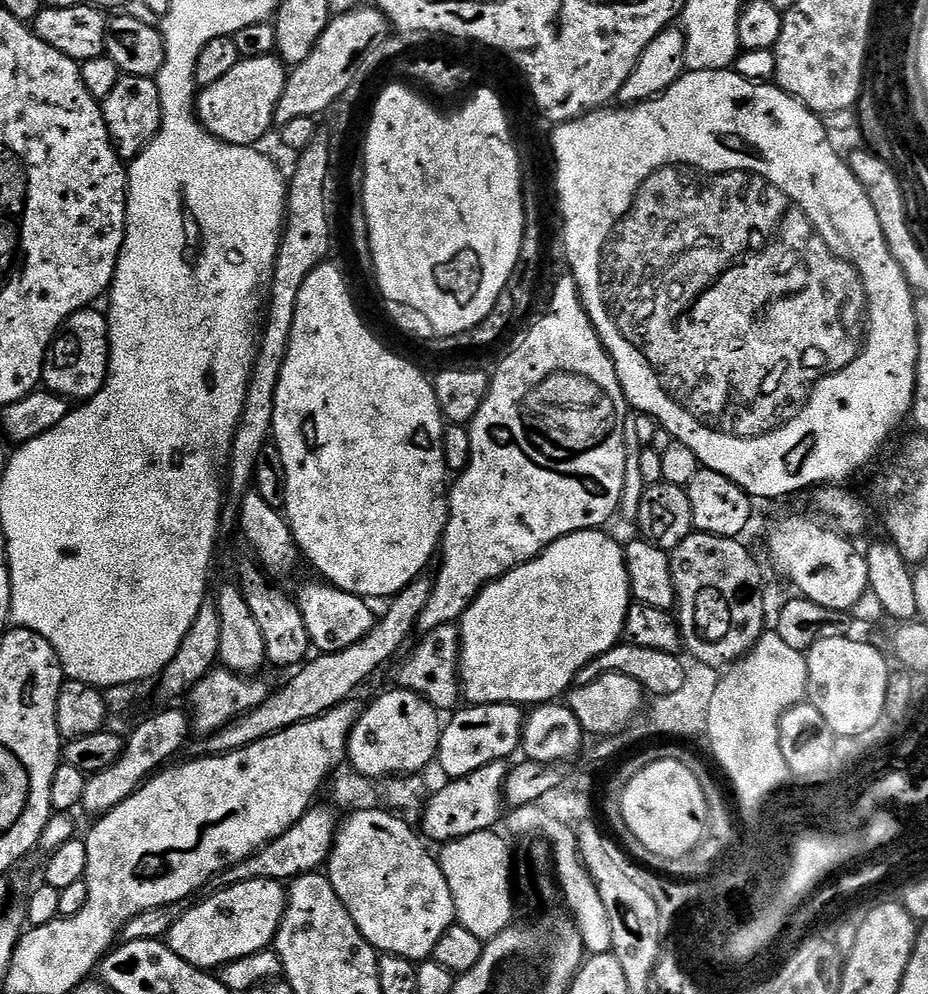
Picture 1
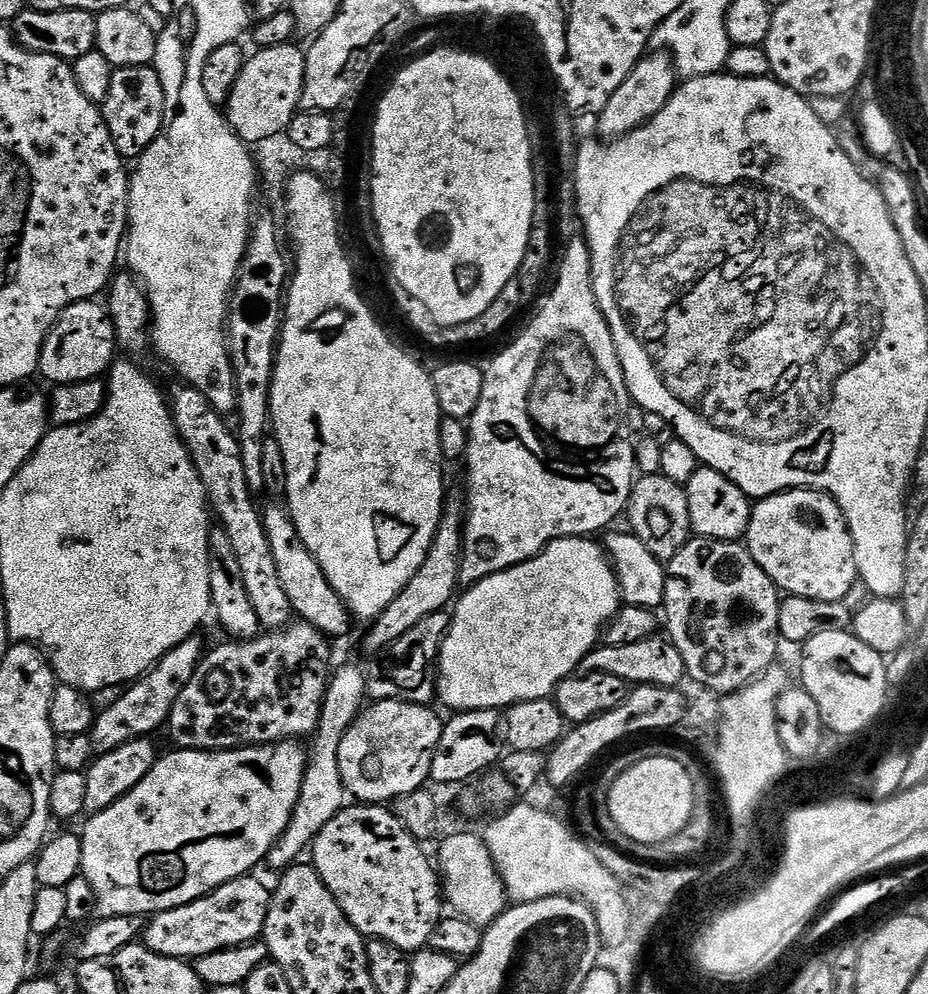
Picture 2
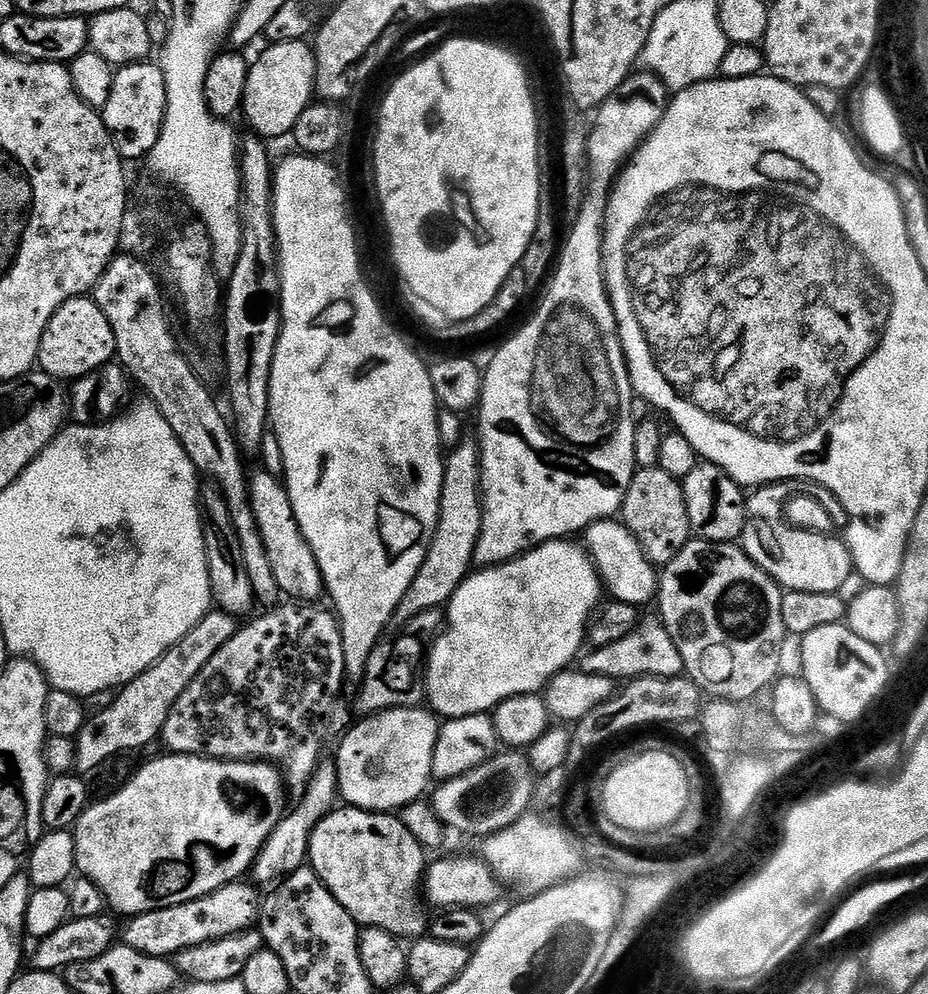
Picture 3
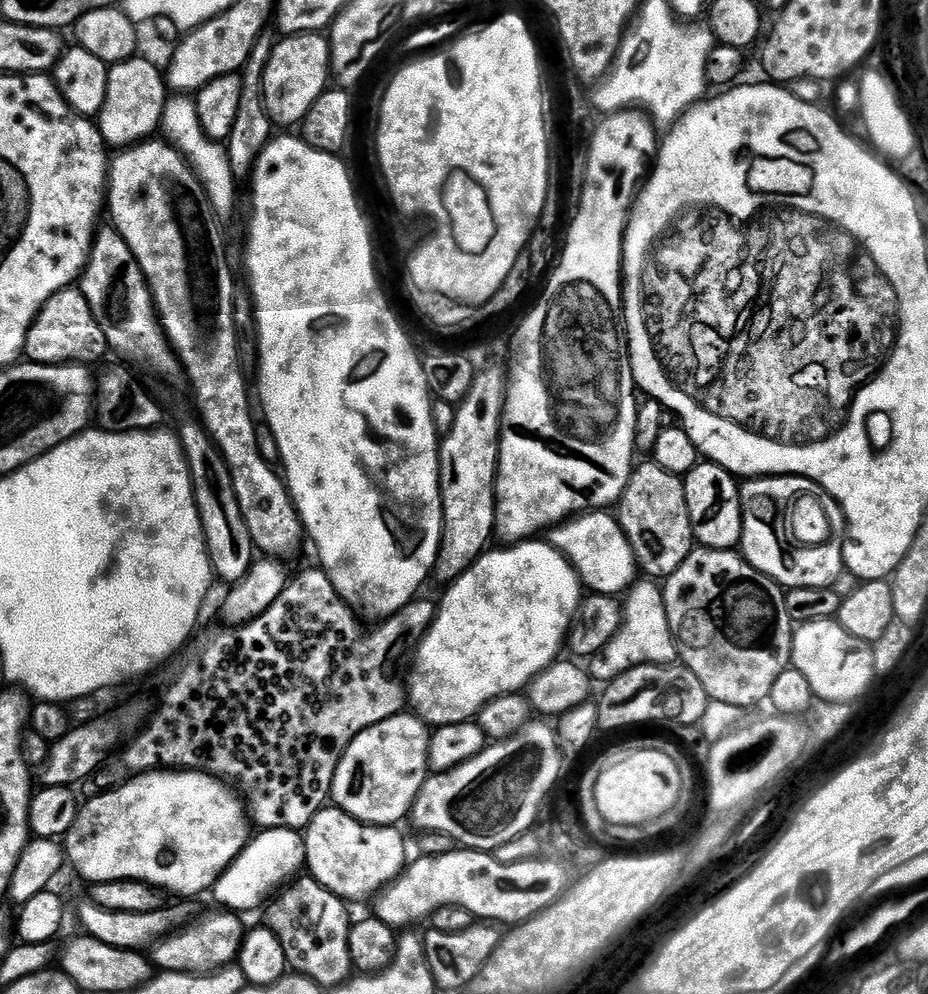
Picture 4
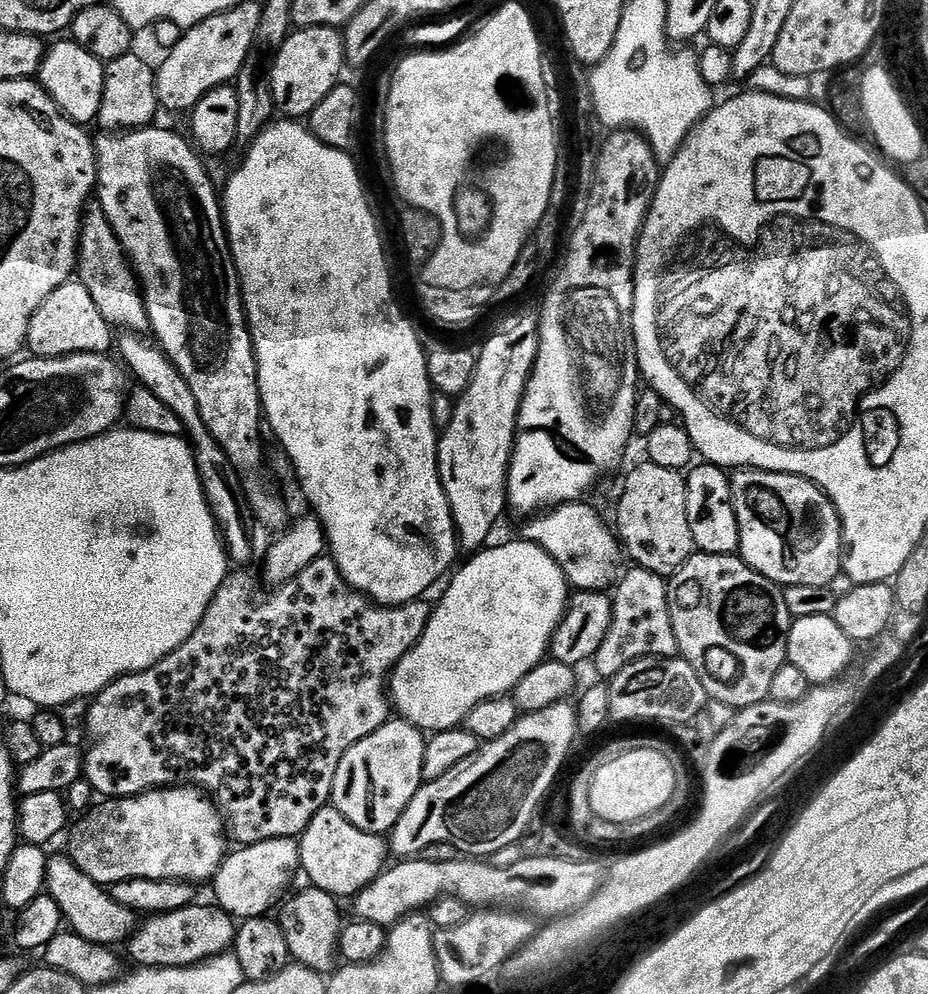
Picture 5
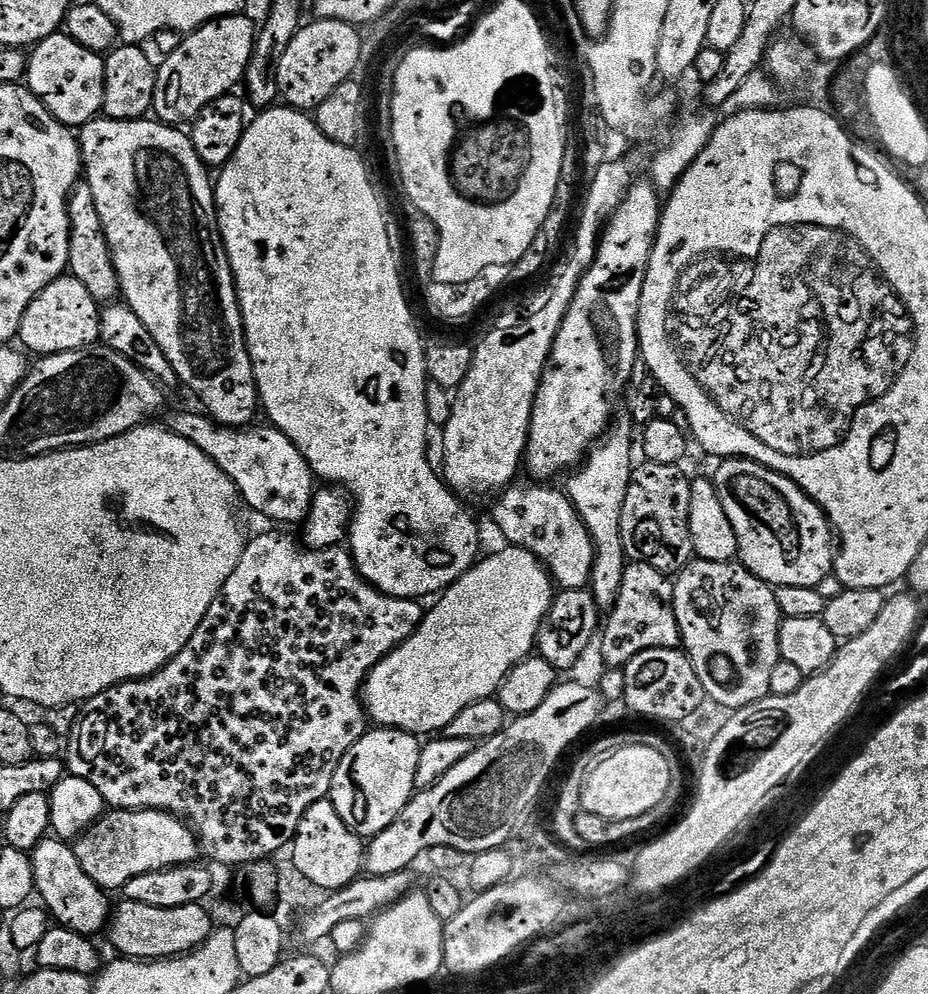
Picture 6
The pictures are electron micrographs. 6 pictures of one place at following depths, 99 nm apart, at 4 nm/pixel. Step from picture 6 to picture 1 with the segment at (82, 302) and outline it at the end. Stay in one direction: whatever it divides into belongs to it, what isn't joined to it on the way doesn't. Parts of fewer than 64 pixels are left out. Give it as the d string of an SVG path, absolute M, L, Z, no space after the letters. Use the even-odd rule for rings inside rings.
M96 310L75 312L69 316L68 321L52 339L52 345L48 347L44 359L43 387L72 402L87 402L96 396L98 390L102 390L108 373L110 358L108 317L103 311L92 311Z

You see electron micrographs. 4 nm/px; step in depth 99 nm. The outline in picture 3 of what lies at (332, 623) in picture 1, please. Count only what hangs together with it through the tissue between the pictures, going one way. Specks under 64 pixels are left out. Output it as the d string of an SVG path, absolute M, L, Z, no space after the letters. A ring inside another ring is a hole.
M268 472L251 473L248 501L258 522L258 534L262 538L262 546L266 546L266 558L270 558L270 570L274 570L281 593L296 602L314 602L320 598L324 588L320 567L294 518L294 506L290 506L287 487L277 477L276 480Z

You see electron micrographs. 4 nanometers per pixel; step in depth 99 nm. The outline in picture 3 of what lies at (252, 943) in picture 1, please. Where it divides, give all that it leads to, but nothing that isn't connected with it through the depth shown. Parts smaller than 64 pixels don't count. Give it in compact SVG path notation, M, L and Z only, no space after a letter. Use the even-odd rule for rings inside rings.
M237 882L235 884L227 884L218 890L214 890L210 894L206 894L197 900L190 902L182 902L178 906L170 906L162 910L153 910L141 916L131 917L127 921L128 924L122 928L122 940L127 947L138 950L147 956L162 956L165 958L175 957L176 953L186 950L190 946L198 946L202 942L210 942L218 938L226 938L230 934L236 934L242 930L253 927L257 923L260 915L260 906L262 903L261 893L256 893L257 889L251 883Z

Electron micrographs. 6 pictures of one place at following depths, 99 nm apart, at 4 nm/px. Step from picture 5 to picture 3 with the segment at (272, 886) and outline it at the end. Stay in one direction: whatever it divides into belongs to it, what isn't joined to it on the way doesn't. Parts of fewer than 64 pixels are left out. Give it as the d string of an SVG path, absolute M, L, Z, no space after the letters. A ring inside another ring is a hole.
M322 762L316 768L316 773L313 774L308 783L308 788L304 791L304 795L299 797L296 802L296 809L293 812L291 809L281 819L280 824L270 834L270 838L264 843L262 850L256 856L250 869L250 876L253 876L251 879L257 885L275 885L283 880L284 877L290 875L291 872L296 872L300 868L305 867L308 858L308 843L312 837L312 831L318 826L318 822L322 822L322 818L326 818L330 813L336 811L339 796L340 787L338 786L336 765L332 762Z

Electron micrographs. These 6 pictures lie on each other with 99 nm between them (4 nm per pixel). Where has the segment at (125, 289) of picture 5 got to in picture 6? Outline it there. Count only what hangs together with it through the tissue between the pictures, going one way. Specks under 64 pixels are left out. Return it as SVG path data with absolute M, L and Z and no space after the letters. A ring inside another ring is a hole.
M78 182L72 187L72 195L68 198L68 217L70 218L70 254L68 255L68 267L70 274L90 290L90 298L94 298L97 304L107 306L121 295L120 279L116 273L116 266L112 261L112 252L108 249L108 243L102 230L102 218L98 218L98 205L94 203L94 190L86 182Z

